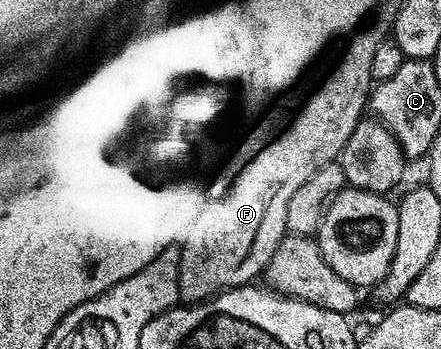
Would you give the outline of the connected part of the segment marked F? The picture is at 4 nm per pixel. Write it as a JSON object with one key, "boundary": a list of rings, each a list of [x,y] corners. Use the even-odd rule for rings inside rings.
{"boundary":[[[384,35],[362,36],[345,53],[340,68],[321,87],[320,92],[305,105],[300,116],[289,125],[288,131],[281,130],[268,146],[258,152],[240,170],[240,174],[229,187],[227,195],[211,208],[210,214],[199,232],[200,240],[178,259],[179,298],[185,304],[200,305],[205,301],[212,301],[229,289],[255,284],[259,280],[256,278],[259,275],[261,278],[267,272],[268,265],[275,258],[276,250],[280,248],[284,236],[289,234],[288,210],[295,201],[296,195],[325,167],[333,166],[340,154],[343,156],[349,150],[348,142],[355,137],[356,130],[359,129],[360,122],[364,119],[364,111],[366,115],[369,110],[372,89],[378,79],[378,64],[385,54],[383,51],[387,43],[390,43],[389,36],[388,39]]]}

